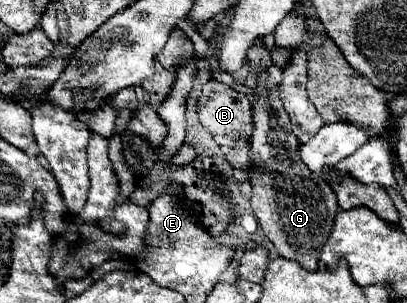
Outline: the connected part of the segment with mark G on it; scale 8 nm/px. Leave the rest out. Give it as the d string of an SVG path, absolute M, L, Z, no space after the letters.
M269 70L257 72L253 96L253 134L251 134L251 164L259 162L259 172L251 172L251 206L265 236L275 244L279 256L297 260L307 270L319 268L319 252L331 234L339 204L335 192L325 182L323 174L311 172L299 160L299 138L291 132L291 122L281 102L281 86L267 90Z

